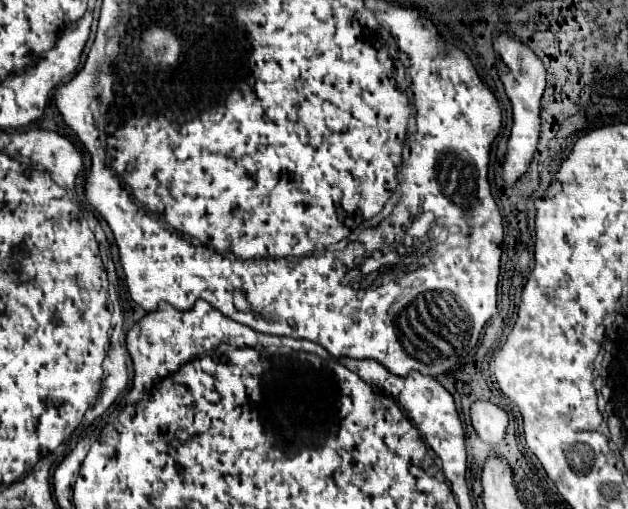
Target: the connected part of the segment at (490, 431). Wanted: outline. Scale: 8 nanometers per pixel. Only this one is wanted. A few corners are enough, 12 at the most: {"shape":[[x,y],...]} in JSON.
{"shape":[[476,401],[472,427],[490,445],[504,439],[508,415],[492,401]]}

